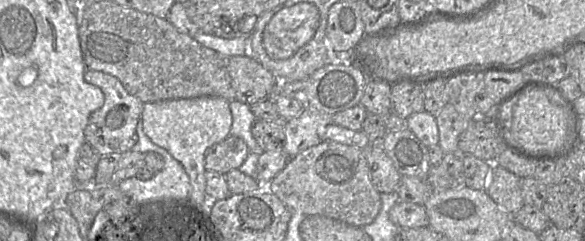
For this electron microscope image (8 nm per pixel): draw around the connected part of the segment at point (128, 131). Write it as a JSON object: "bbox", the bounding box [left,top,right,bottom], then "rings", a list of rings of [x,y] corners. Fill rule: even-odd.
{"bbox":[83,70,144,156],"rings":[[[86,70],[83,77],[85,82],[98,87],[104,95],[102,107],[89,116],[84,130],[85,141],[101,156],[130,151],[138,140],[136,126],[141,118],[144,103],[137,97],[130,95],[121,82],[110,74]]]}

